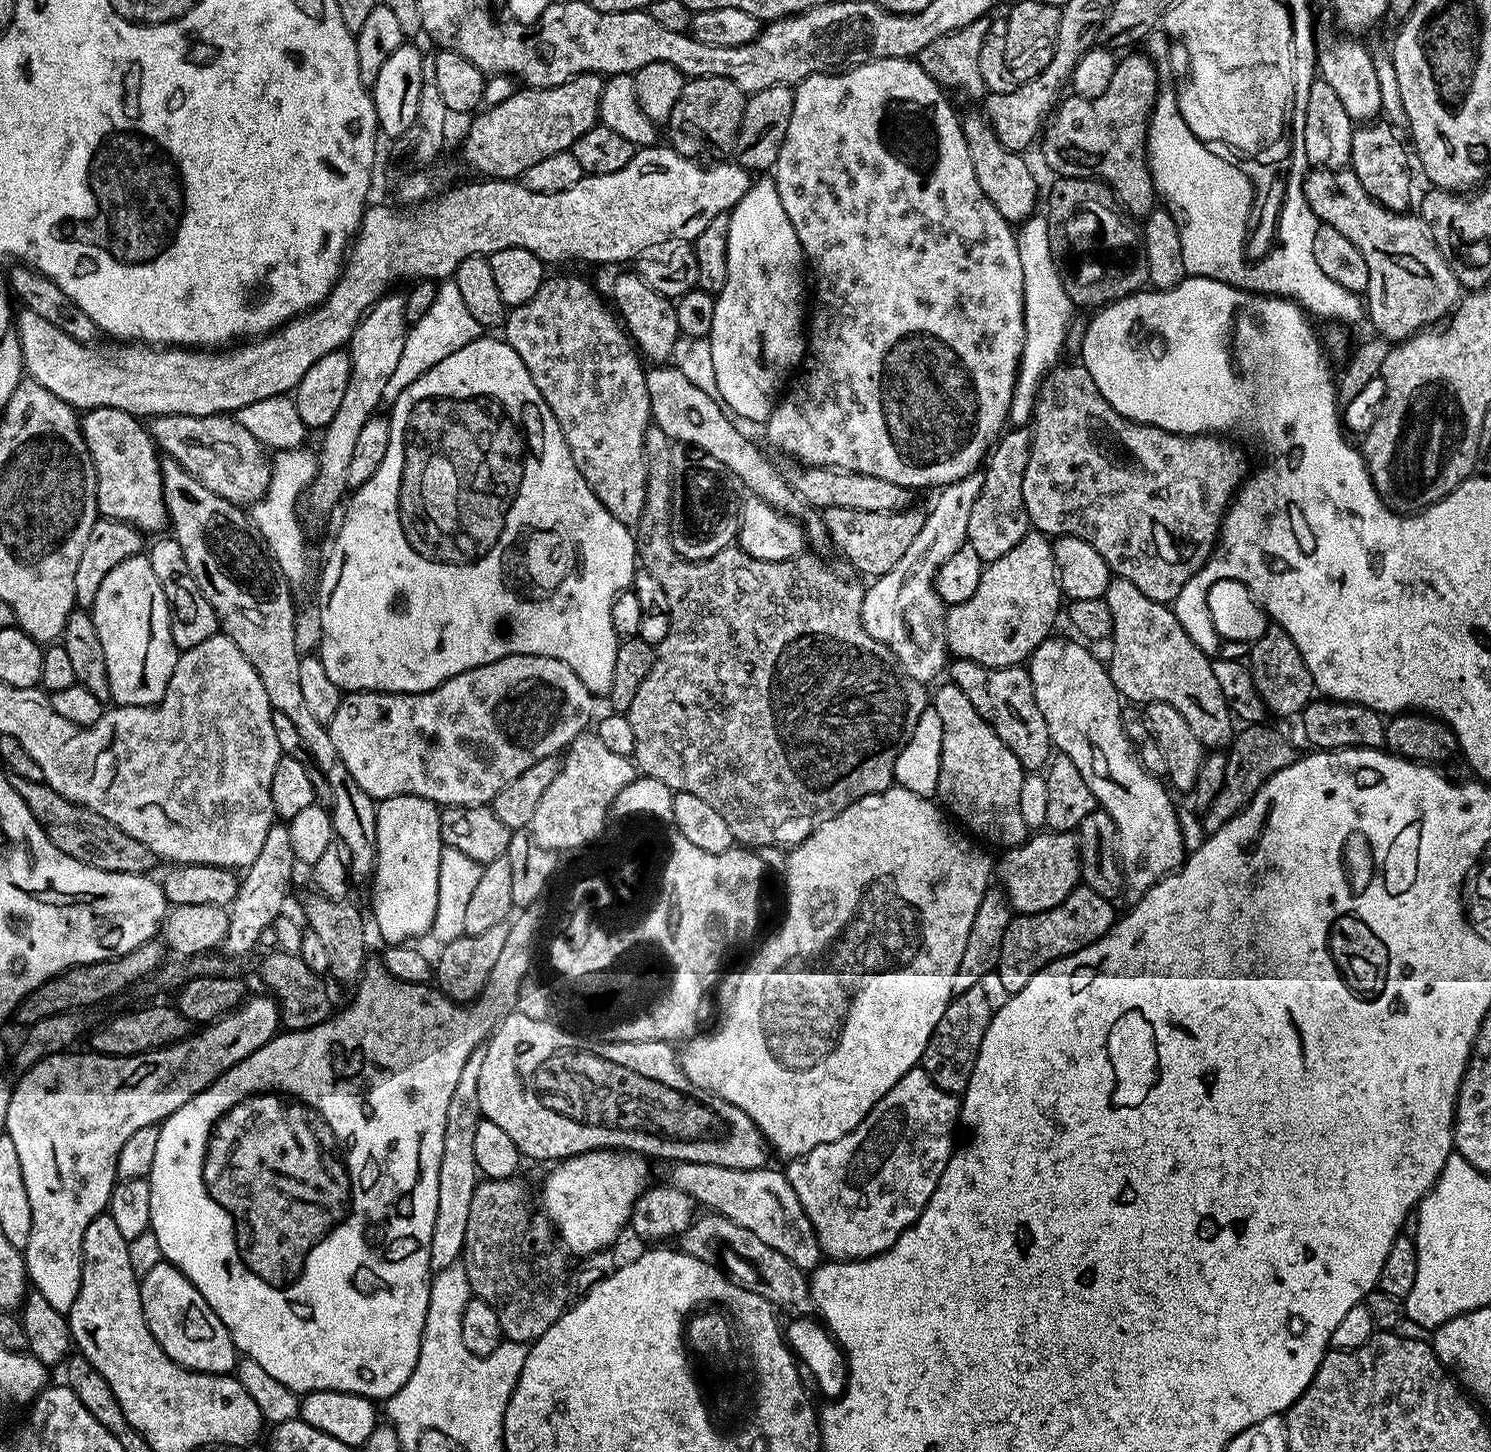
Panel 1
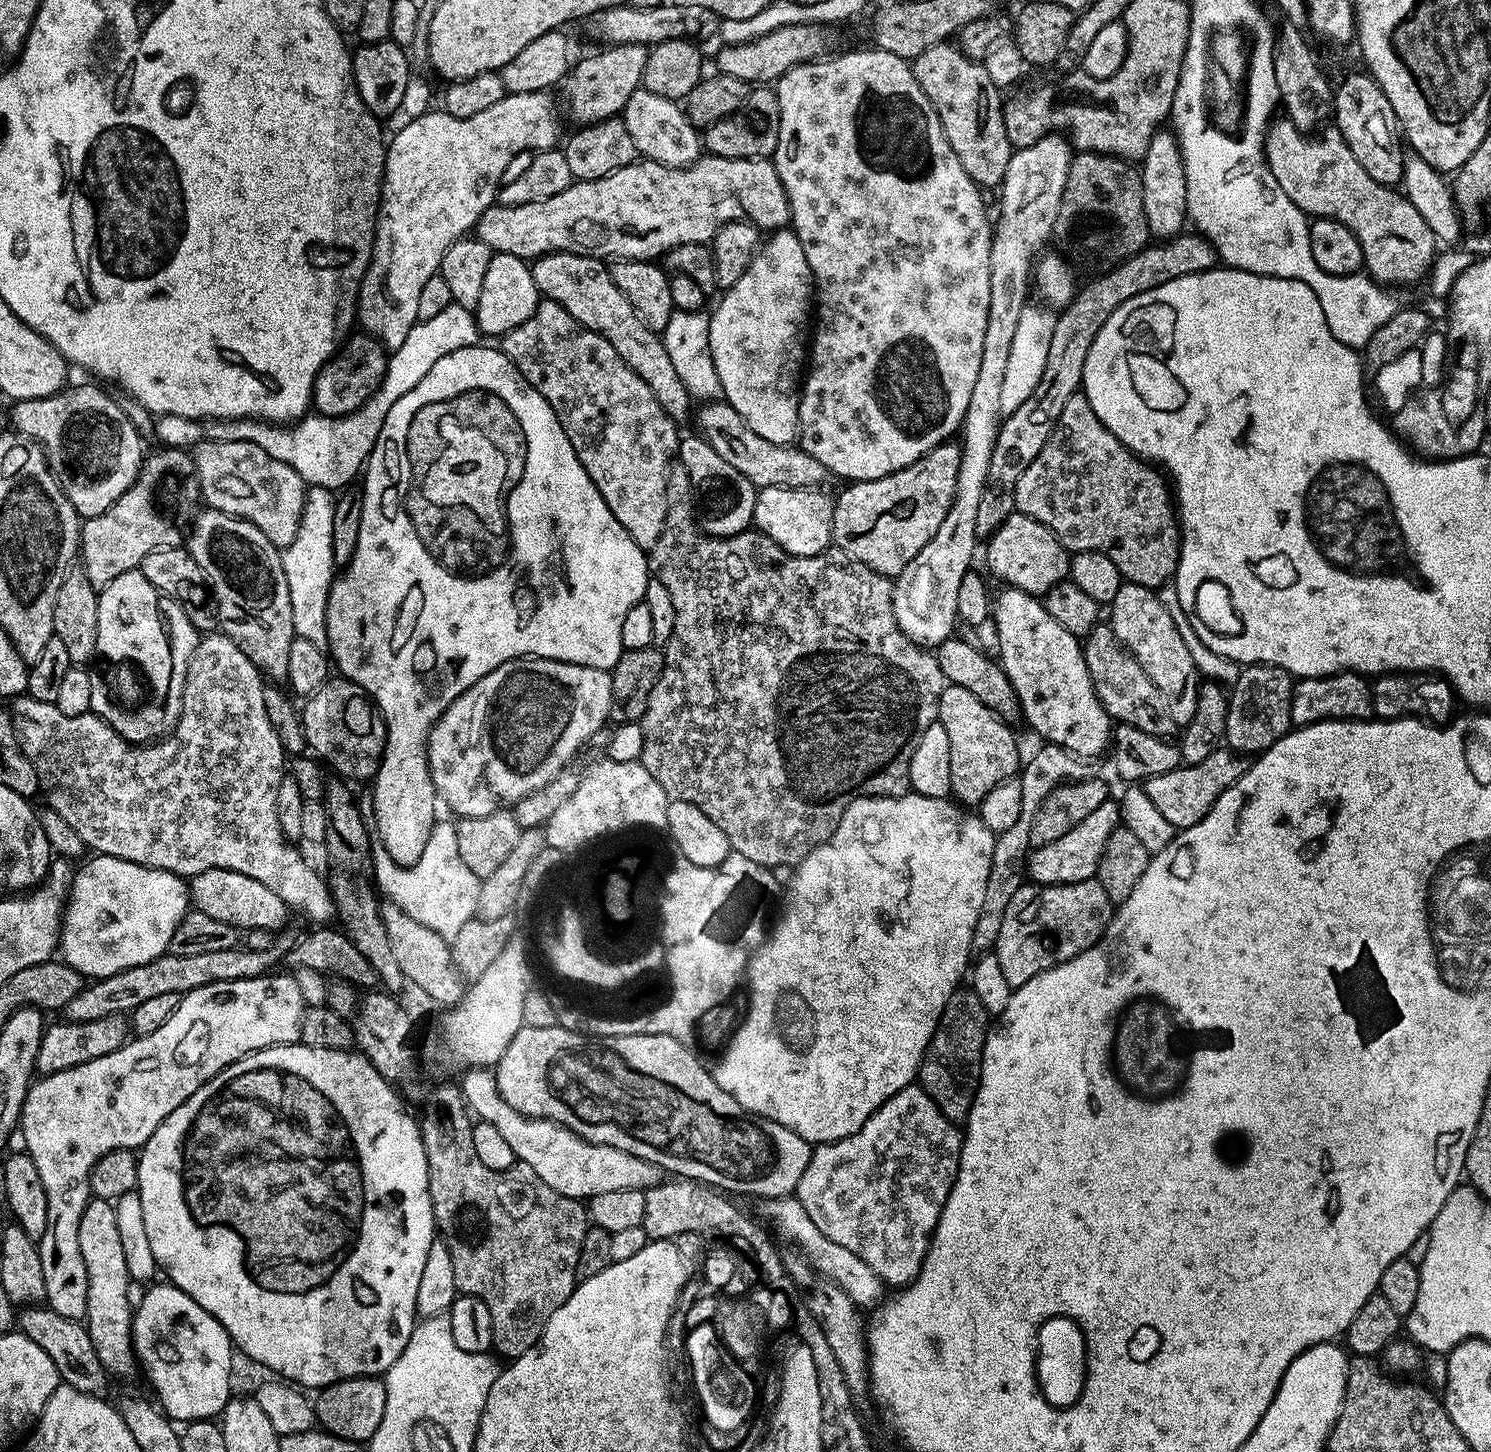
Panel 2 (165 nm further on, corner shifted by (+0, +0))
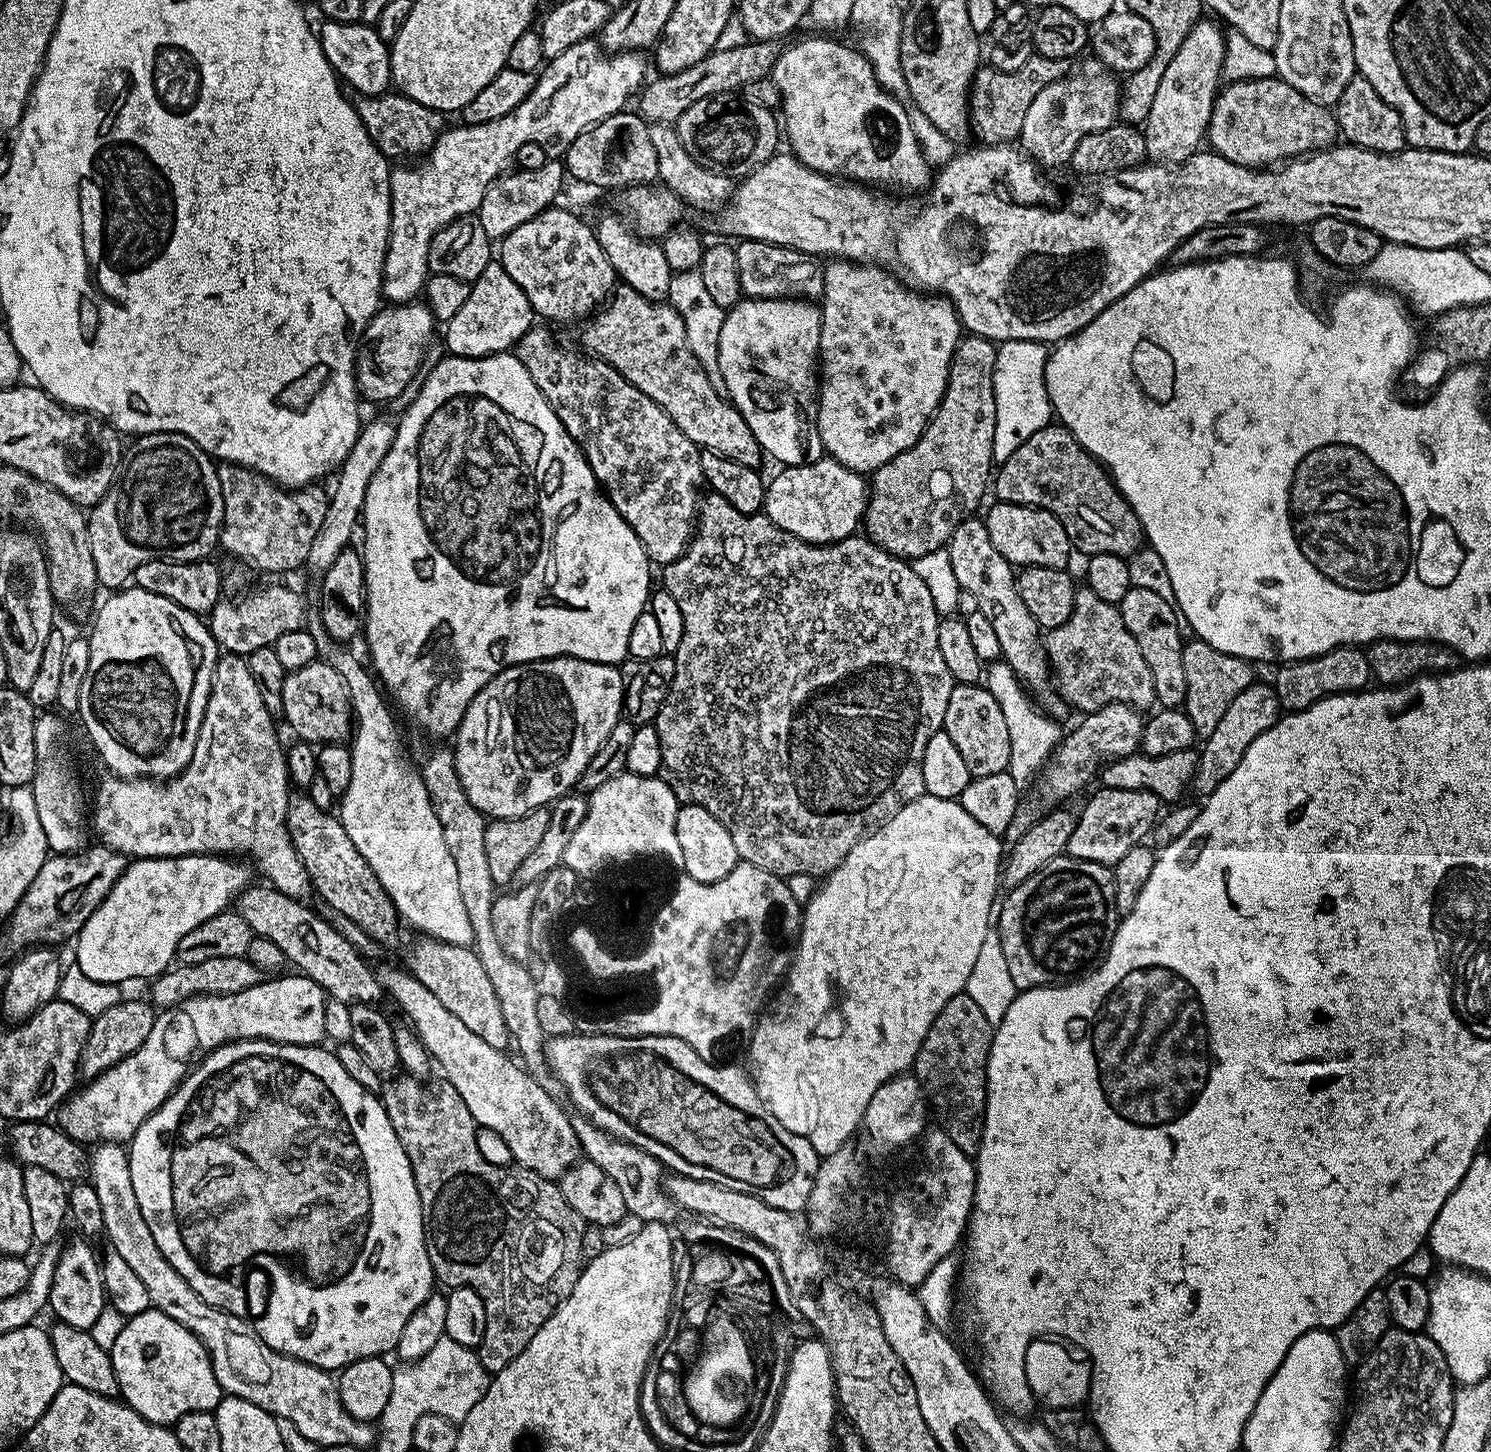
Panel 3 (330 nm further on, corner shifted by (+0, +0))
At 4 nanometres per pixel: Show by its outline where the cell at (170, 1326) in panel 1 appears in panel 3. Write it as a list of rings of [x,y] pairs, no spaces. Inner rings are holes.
[[[111,1250],[105,1252],[105,1256],[102,1256],[102,1271],[107,1299],[111,1307],[117,1308],[126,1318],[131,1318],[125,1323],[122,1334],[118,1334],[118,1342],[114,1342],[111,1351],[114,1374],[118,1378],[123,1403],[151,1424],[165,1426],[176,1425],[178,1418],[182,1418],[182,1414],[215,1412],[226,1394],[218,1386],[218,1378],[214,1378],[212,1363],[208,1361],[208,1351],[201,1346],[199,1338],[193,1332],[186,1330],[186,1326],[182,1326],[182,1322],[174,1322],[174,1318],[166,1314],[149,1310],[146,1286],[142,1286],[138,1274],[130,1270],[130,1265],[122,1259],[122,1254]]]

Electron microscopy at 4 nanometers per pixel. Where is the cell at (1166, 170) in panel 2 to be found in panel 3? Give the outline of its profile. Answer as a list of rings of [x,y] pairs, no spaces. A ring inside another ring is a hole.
[[[1201,18],[1186,34],[1186,42],[1178,46],[1178,54],[1170,58],[1170,66],[1166,66],[1162,82],[1158,82],[1158,94],[1154,94],[1150,114],[1142,122],[1149,161],[1180,164],[1201,151],[1205,143],[1212,107],[1222,84],[1226,35],[1215,19],[1208,19],[1212,18]]]

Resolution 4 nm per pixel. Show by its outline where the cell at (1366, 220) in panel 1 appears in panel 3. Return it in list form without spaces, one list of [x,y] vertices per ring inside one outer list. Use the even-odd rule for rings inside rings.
[[[1269,74],[1257,80],[1234,80],[1219,89],[1210,114],[1206,144],[1230,162],[1263,168],[1331,148],[1337,140],[1336,113],[1331,107],[1310,102],[1306,94],[1298,94],[1294,86]]]

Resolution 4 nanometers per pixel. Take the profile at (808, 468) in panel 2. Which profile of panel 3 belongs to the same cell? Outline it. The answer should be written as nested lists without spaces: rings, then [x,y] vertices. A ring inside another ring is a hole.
[[[621,283],[584,326],[579,343],[591,355],[614,366],[614,370],[638,386],[642,394],[658,402],[658,406],[670,414],[678,430],[682,430],[697,448],[716,452],[742,466],[761,467],[762,449],[750,426],[746,426],[746,418],[742,418],[735,403],[714,390],[702,362],[694,358],[694,350],[690,350],[690,342],[686,342],[686,326],[671,304],[642,298],[638,290]]]

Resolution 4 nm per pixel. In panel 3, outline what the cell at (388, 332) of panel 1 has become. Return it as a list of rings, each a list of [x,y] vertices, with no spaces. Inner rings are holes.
[[[592,38],[578,42],[543,65],[526,102],[510,110],[506,118],[485,124],[461,123],[460,128],[445,127],[423,159],[409,163],[409,168],[393,167],[392,221],[384,263],[383,299],[407,304],[423,293],[430,275],[428,255],[434,234],[458,218],[473,215],[489,186],[513,167],[512,159],[527,144],[548,148],[549,157],[563,157],[578,134],[625,111],[624,103],[641,91],[648,68],[650,72],[649,61],[647,64],[640,56],[643,55],[636,50],[609,54]]]

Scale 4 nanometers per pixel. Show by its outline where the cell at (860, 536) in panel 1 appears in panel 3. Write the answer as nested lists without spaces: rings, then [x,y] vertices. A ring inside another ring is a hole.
[[[965,335],[956,347],[952,359],[952,370],[948,375],[948,385],[944,391],[938,410],[929,420],[926,430],[902,454],[890,458],[870,476],[870,495],[868,508],[862,521],[867,539],[879,548],[885,548],[891,556],[902,560],[914,561],[922,554],[945,547],[956,527],[969,519],[972,512],[984,500],[984,491],[989,491],[990,477],[994,472],[994,362],[997,345],[991,340]]]

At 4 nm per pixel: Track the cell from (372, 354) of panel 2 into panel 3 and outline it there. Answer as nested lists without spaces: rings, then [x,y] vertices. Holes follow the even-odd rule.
[[[423,302],[389,303],[381,307],[364,331],[360,351],[356,354],[356,387],[361,397],[365,401],[395,402],[402,390],[421,375],[420,367],[425,367],[426,357],[433,347],[432,331],[435,328],[438,328],[438,321]]]

